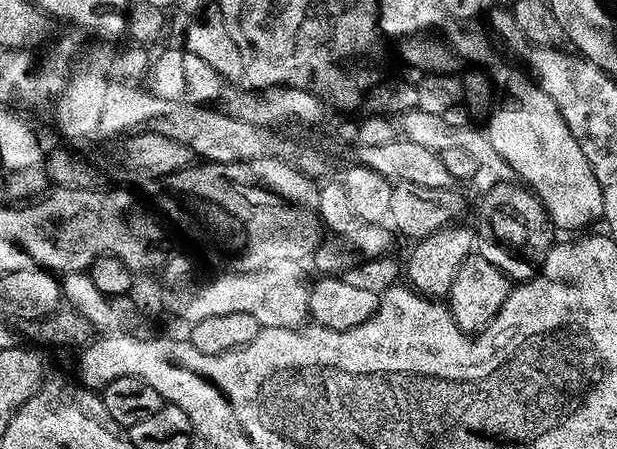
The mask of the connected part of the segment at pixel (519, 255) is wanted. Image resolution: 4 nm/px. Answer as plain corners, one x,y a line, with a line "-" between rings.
497,180
489,185
480,200
474,221
478,254
486,262
498,266
509,281
531,280
539,272
545,254
552,249
552,219
538,197
523,183

